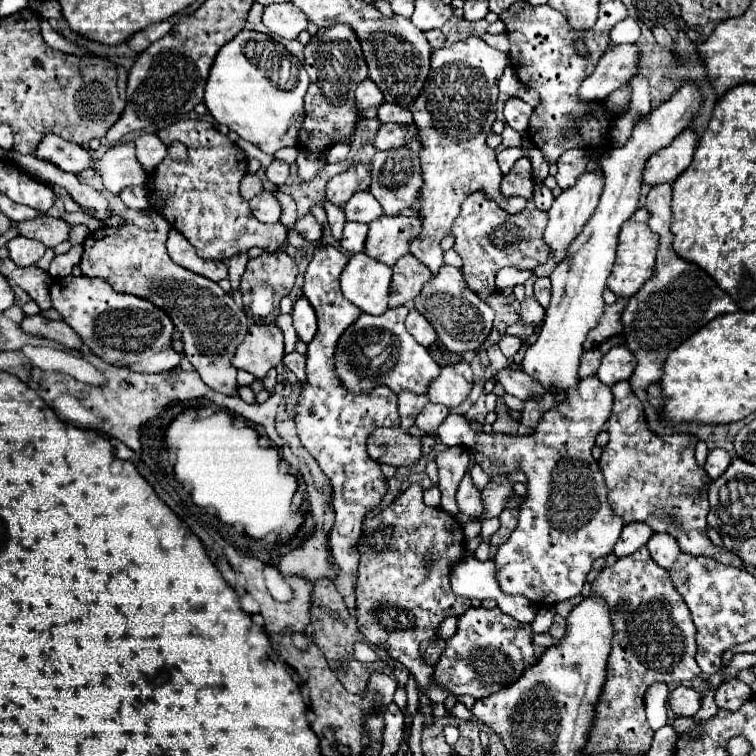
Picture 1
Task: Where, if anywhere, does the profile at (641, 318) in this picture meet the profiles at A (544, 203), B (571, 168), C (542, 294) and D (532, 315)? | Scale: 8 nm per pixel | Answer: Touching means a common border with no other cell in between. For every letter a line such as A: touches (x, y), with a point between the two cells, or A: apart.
A: apart
B: apart
C: apart
D: apart

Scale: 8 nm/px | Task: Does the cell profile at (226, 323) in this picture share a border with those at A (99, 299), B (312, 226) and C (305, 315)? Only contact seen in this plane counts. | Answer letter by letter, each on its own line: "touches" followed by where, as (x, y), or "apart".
A: touches (134, 295)
B: apart
C: apart

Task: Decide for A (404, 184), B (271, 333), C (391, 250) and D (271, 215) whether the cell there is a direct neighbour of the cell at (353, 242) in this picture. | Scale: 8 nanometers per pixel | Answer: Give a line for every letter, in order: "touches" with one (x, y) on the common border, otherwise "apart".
A: apart
B: apart
C: touches (365, 237)
D: apart

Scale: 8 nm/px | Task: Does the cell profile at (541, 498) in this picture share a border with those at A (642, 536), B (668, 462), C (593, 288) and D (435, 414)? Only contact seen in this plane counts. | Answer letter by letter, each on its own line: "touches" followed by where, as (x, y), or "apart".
A: touches (618, 538)
B: touches (606, 495)
C: touches (574, 386)
D: touches (441, 423)

